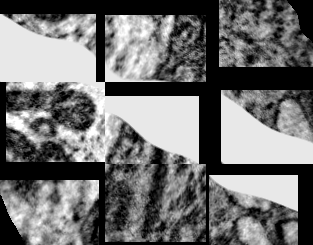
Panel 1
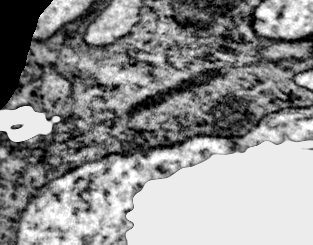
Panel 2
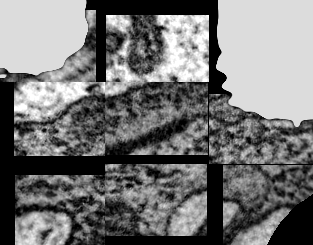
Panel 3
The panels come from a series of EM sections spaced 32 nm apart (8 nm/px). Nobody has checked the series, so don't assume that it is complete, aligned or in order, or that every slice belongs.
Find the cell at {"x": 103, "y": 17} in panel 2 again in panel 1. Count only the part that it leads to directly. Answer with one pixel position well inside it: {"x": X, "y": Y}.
{"x": 292, "y": 126}

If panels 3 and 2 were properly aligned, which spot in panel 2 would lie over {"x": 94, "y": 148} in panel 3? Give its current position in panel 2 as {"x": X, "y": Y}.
{"x": 232, "y": 87}

